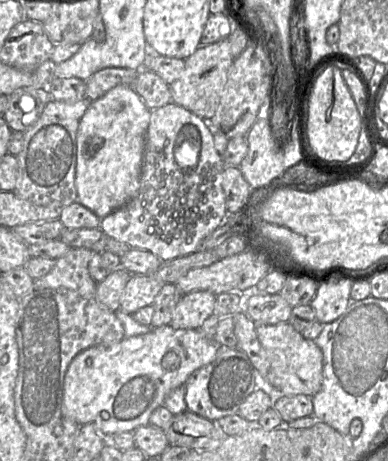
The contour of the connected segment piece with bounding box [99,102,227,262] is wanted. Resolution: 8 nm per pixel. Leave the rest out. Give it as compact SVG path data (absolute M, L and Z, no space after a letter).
M173 102L151 110L149 127L146 135L146 144L144 158L140 177L140 188L137 195L126 205L104 217L100 221L99 229L107 237L111 237L120 242L128 244L131 249L141 249L150 251L156 255L162 262L167 262L197 252L201 248L202 241L216 228L224 223L227 215L226 198L222 188L222 173L225 169L225 163L222 156L217 152L214 145L213 129L209 123L198 117L191 111L181 107Z

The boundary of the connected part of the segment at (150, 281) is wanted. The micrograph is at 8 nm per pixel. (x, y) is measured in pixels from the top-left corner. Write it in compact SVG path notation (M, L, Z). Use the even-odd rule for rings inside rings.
M132 275L120 299L120 309L133 314L139 309L152 305L162 286L152 275Z

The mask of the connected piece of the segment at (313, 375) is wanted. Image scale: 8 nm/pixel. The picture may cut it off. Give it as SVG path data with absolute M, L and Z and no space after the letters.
M289 321L257 324L256 332L269 359L267 383L274 389L274 400L276 394L313 397L321 388L323 373L323 354L314 340L304 338Z

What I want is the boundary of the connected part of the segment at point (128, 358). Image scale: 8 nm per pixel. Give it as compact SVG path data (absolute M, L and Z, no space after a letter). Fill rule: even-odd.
M169 324L111 345L87 348L73 358L67 369L62 412L79 425L93 424L104 437L133 432L150 424L151 414L164 404L171 391L185 385L194 371L214 361L218 347L214 339L206 338L197 329L174 328Z

